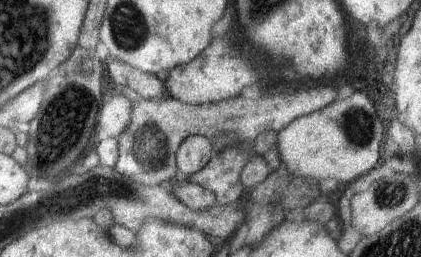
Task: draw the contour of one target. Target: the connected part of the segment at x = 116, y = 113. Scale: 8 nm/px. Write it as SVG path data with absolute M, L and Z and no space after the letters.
M122 94L112 97L108 103L103 103L98 113L93 140L99 142L104 139L118 138L130 123L132 109L134 109L133 101Z

